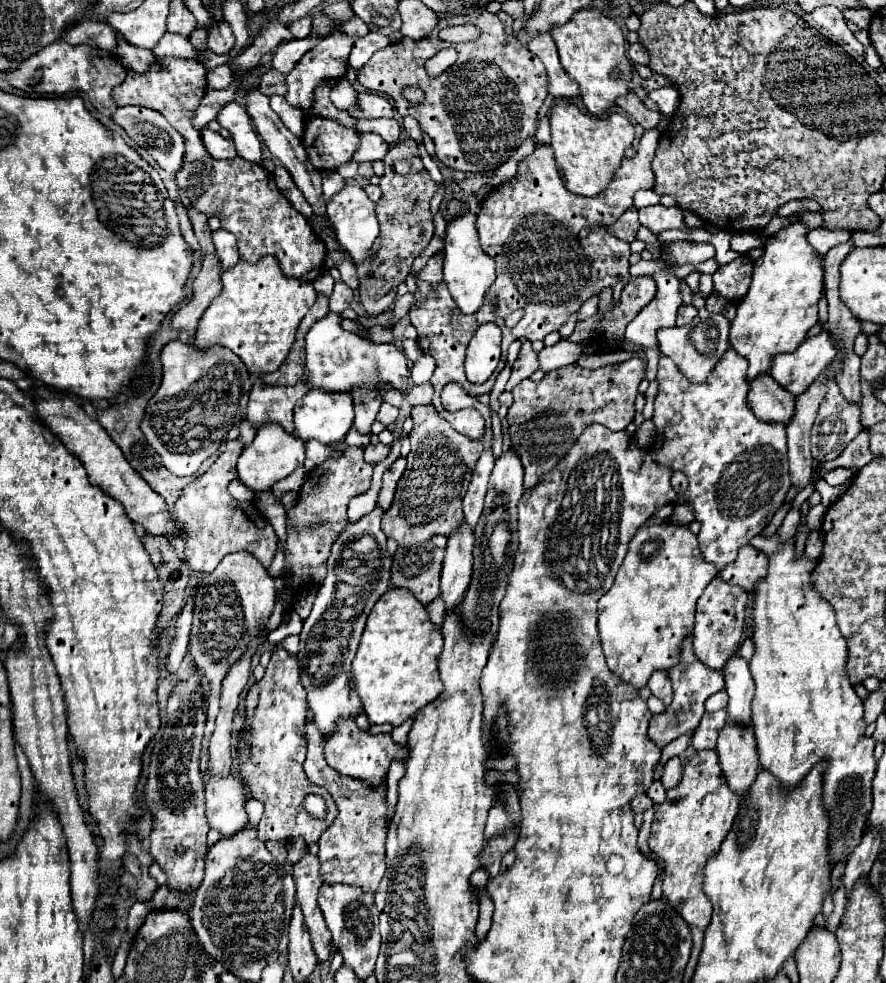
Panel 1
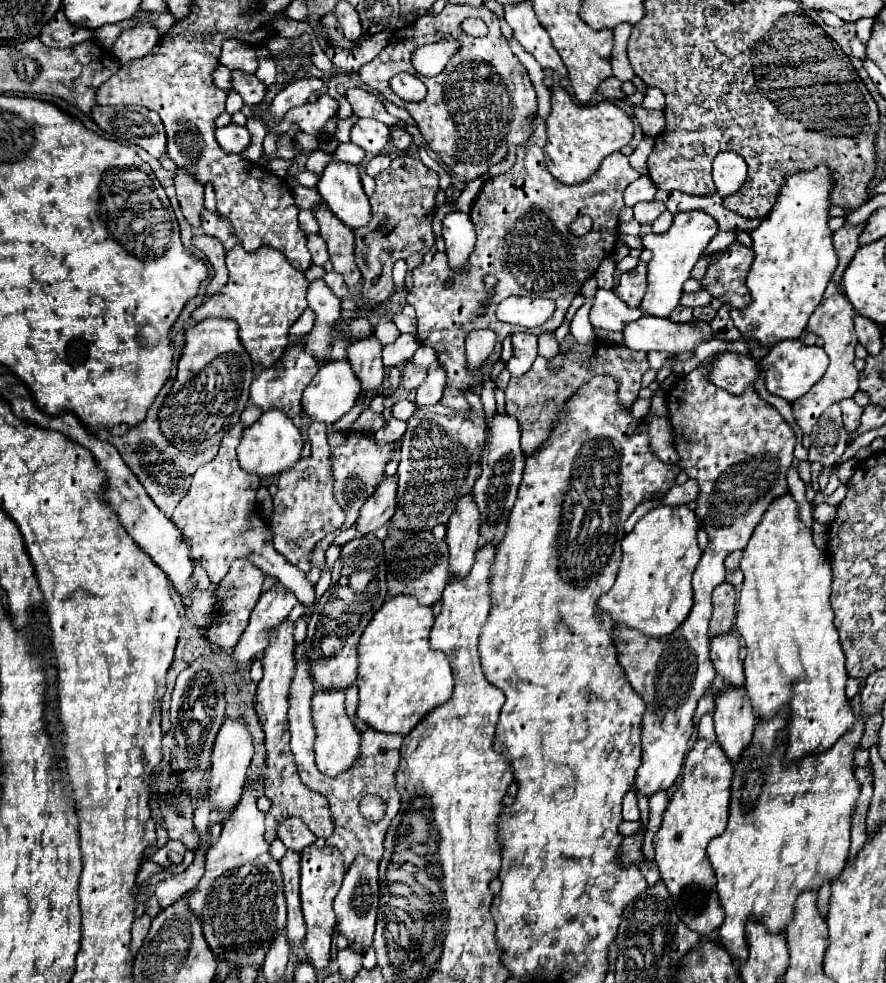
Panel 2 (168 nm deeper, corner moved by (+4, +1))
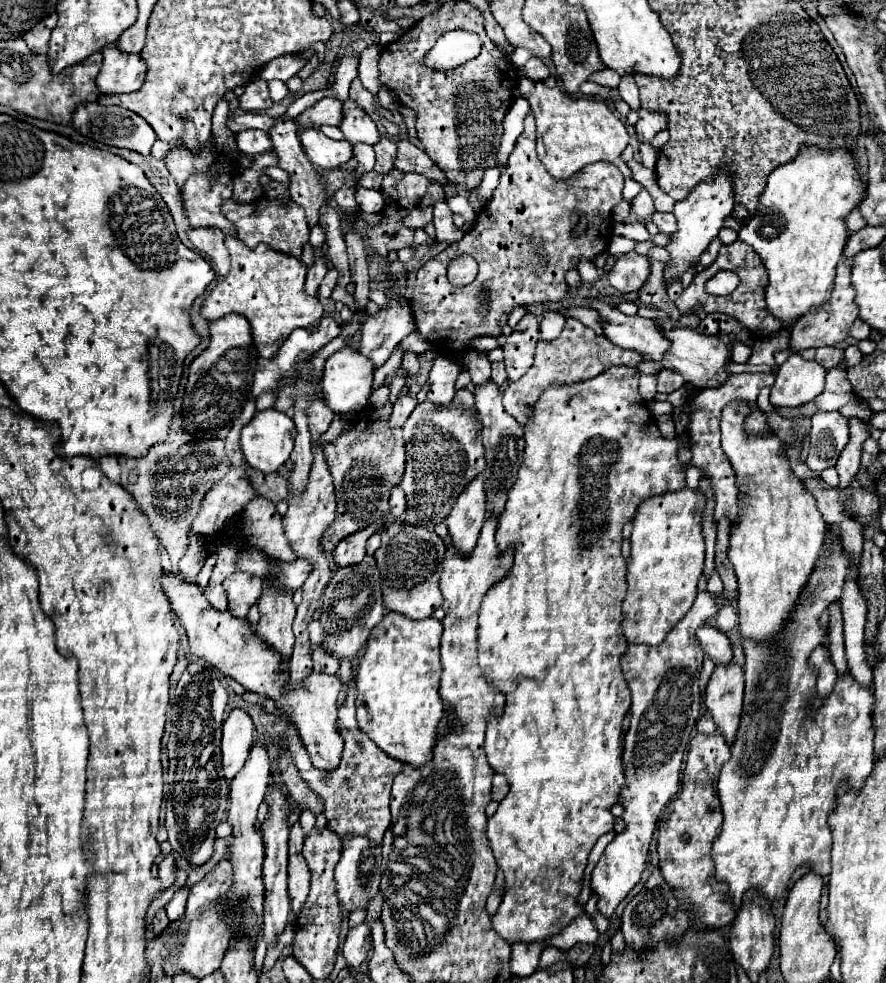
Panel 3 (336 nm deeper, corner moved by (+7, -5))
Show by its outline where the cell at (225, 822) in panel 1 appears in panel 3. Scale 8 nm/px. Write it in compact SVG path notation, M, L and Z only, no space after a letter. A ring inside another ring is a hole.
M235 707L229 717L223 721L223 771L225 777L233 777L245 763L251 743L253 743L255 725L247 711Z

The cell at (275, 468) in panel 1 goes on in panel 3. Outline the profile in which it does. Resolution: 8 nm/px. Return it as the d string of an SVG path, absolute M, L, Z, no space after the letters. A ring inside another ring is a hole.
M275 409L257 411L241 431L241 449L251 467L263 473L271 473L277 471L289 459L289 453L293 451L295 435L297 435L295 423L291 423L291 417L287 413L279 413Z

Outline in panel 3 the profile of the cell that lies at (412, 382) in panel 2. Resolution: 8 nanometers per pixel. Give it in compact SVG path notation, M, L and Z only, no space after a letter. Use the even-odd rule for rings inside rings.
M413 352L405 353L402 359L401 367L405 370L407 375L416 375L420 369L418 355Z

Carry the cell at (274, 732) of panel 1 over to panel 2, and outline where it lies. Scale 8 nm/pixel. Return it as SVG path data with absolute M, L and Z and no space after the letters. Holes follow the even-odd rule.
M284 621L280 623L272 635L270 635L270 643L264 649L264 659L262 659L262 667L264 667L264 677L258 683L258 691L256 691L256 701L254 701L254 709L258 713L262 731L264 731L264 745L266 745L266 761L264 761L264 795L272 801L272 807L266 813L266 841L272 843L276 839L276 827L282 819L286 817L300 817L310 831L316 837L330 837L332 835L332 813L330 813L330 805L326 801L326 797L322 797L320 793L308 789L306 785L302 785L298 773L296 773L296 765L292 759L292 751L290 751L290 731L288 731L288 721L286 721L286 713L290 707L290 685L296 673L296 661L294 661L294 635L292 635L294 623Z

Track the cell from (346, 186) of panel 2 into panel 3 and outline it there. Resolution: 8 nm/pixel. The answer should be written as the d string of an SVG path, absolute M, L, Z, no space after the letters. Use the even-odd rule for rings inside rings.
M317 127L301 129L299 137L301 137L301 145L303 145L307 157L319 167L335 169L341 163L347 163L353 155L351 143L333 141L325 133L321 133Z

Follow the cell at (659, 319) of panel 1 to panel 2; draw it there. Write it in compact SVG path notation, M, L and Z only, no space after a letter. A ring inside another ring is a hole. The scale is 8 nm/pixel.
M686 211L674 215L674 225L666 233L646 233L642 235L642 245L654 253L652 261L648 263L648 289L640 303L642 315L654 315L668 319L670 313L678 307L682 297L682 285L690 279L690 271L696 261L702 257L708 241L718 233L718 223L714 217L702 211Z

